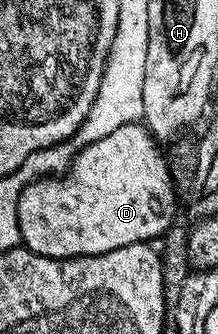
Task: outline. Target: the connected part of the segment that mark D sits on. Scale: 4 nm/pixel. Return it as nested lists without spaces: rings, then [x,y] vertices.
[[[144,123],[124,124],[119,130],[111,130],[107,138],[84,145],[74,155],[72,164],[64,174],[50,174],[32,180],[17,199],[17,221],[21,244],[40,256],[56,260],[70,260],[76,256],[107,254],[107,250],[119,250],[119,246],[131,246],[153,242],[164,237],[175,222],[179,197],[173,188],[168,172],[166,153],[153,139],[153,133]]]

